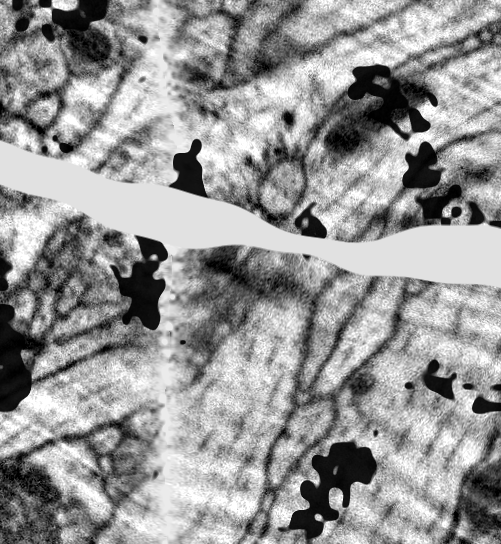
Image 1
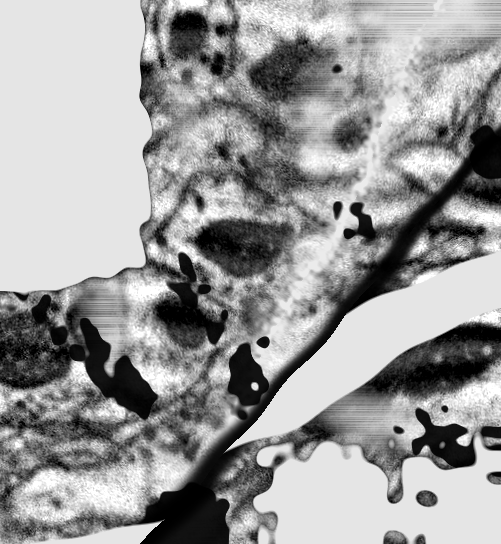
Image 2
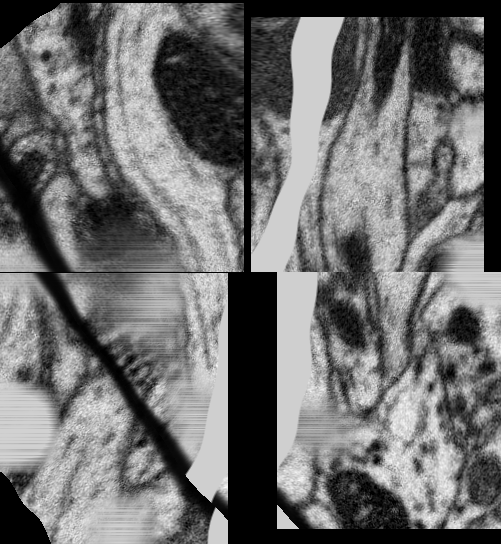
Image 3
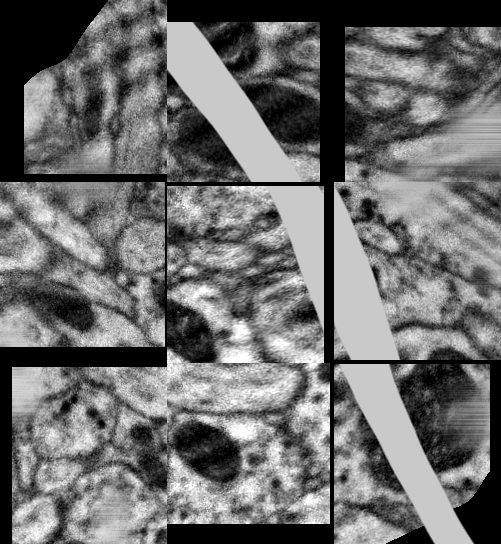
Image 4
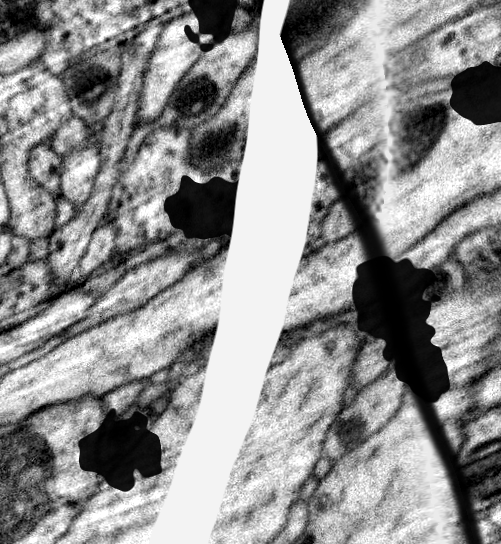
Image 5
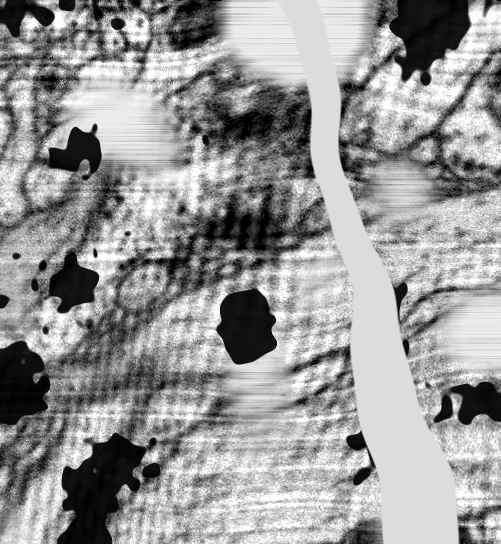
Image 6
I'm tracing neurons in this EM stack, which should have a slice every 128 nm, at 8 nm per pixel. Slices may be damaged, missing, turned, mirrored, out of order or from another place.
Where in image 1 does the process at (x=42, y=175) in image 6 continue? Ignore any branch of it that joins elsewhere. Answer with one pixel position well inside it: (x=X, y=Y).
(x=201, y=57)

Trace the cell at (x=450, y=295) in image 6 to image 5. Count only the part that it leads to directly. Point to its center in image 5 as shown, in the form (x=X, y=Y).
(x=373, y=407)

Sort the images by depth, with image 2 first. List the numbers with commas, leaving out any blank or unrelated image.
2, 4, 3, 5, 1, 6

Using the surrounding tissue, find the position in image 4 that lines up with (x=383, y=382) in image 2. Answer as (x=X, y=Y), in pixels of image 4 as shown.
(x=273, y=102)

